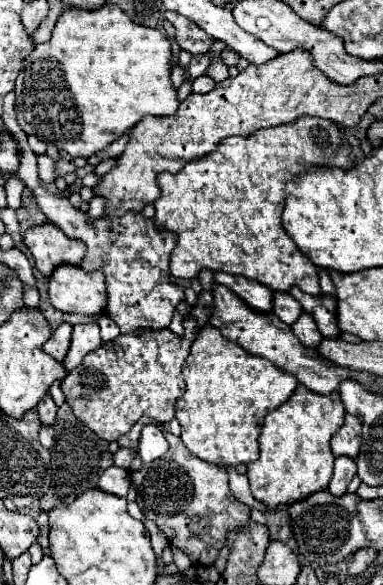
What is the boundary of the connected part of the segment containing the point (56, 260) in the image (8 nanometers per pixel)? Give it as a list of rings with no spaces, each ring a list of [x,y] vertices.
[[[48,222],[30,226],[24,232],[24,244],[32,252],[36,268],[44,276],[50,276],[52,270],[60,264],[80,264],[82,256],[86,254],[84,242],[78,242],[76,238],[66,238],[62,230]]]

